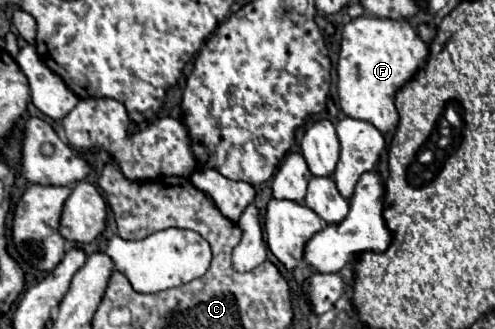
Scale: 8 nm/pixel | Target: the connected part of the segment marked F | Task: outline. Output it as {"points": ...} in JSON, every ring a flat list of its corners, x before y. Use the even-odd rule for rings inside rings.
{"points":[[359,16,347,22,341,32,341,52,337,62,337,92,339,106,349,118,371,122,381,132,393,132,399,114,393,98,403,82,411,80,415,70,427,58,427,44,419,38,417,30,407,20,385,20,373,16]]}

